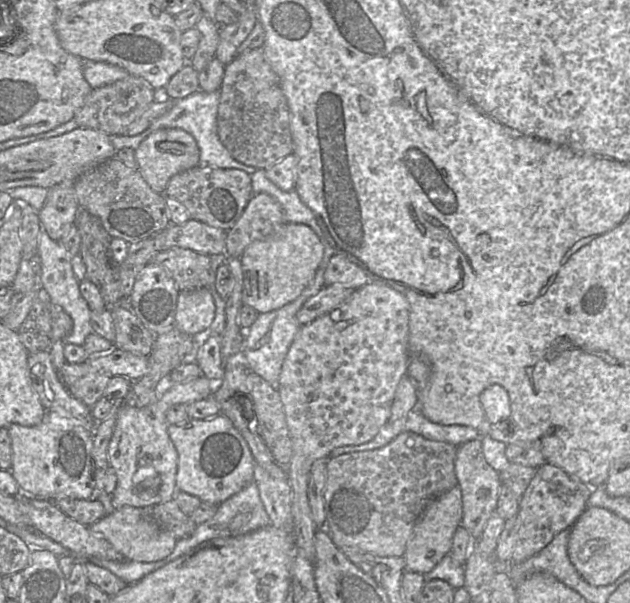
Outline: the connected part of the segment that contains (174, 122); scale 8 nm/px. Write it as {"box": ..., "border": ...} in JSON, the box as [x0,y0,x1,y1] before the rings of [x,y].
{"box":[110,89,257,175],"border":[[[199,89],[184,98],[173,99],[172,108],[165,114],[154,119],[150,126],[142,133],[133,136],[113,135],[110,136],[111,143],[116,151],[122,148],[131,148],[135,150],[152,132],[162,128],[179,128],[194,137],[200,152],[198,166],[239,169],[250,175],[254,173],[257,168],[245,165],[235,160],[219,139],[217,133],[217,111],[219,101],[220,89],[209,93]]]}

